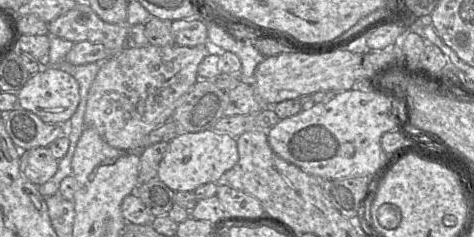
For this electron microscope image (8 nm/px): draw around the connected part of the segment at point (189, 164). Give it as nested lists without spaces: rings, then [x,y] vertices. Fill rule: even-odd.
[[[213,129],[181,133],[169,142],[157,171],[157,178],[174,192],[193,192],[207,183],[220,183],[223,175],[238,161],[236,138]]]

